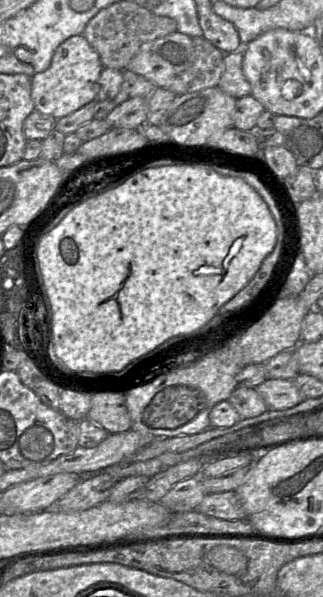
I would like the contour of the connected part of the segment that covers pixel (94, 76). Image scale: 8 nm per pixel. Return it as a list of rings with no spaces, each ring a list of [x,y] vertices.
[[[83,35],[68,38],[55,50],[48,69],[31,77],[34,110],[60,119],[97,100],[98,79],[102,70],[98,53]]]

